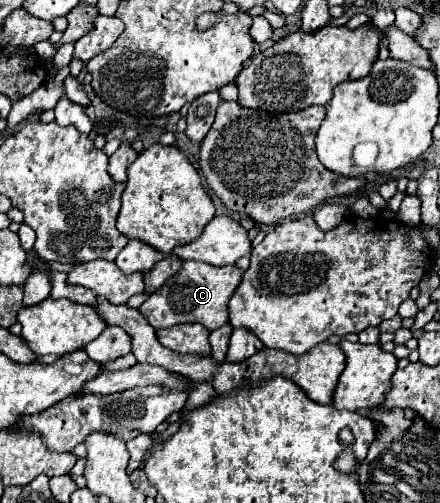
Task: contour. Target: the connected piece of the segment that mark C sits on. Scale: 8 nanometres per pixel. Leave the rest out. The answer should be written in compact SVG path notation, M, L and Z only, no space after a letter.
M184 261L182 269L172 275L156 293L152 293L138 311L154 329L166 329L178 323L200 323L208 331L214 331L228 323L228 301L240 285L242 275L244 271L236 265L212 267L208 263Z

